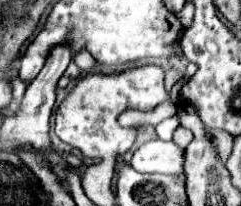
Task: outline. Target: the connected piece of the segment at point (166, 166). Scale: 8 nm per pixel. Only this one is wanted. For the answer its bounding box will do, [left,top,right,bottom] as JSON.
[132,140,184,174]

